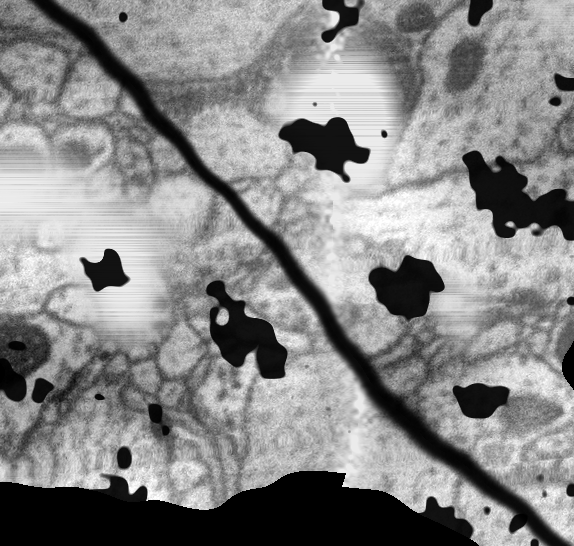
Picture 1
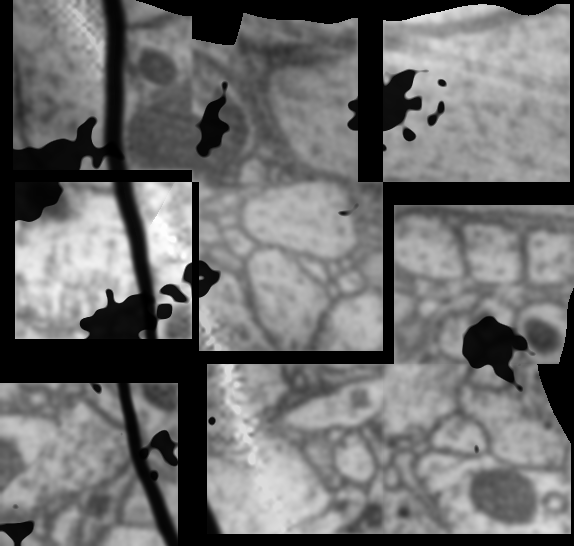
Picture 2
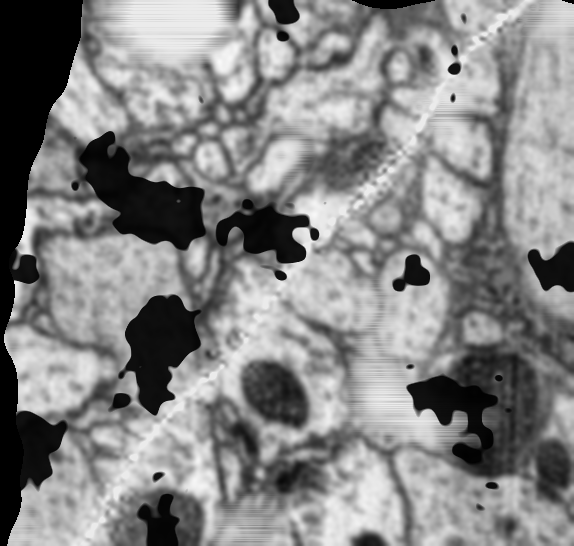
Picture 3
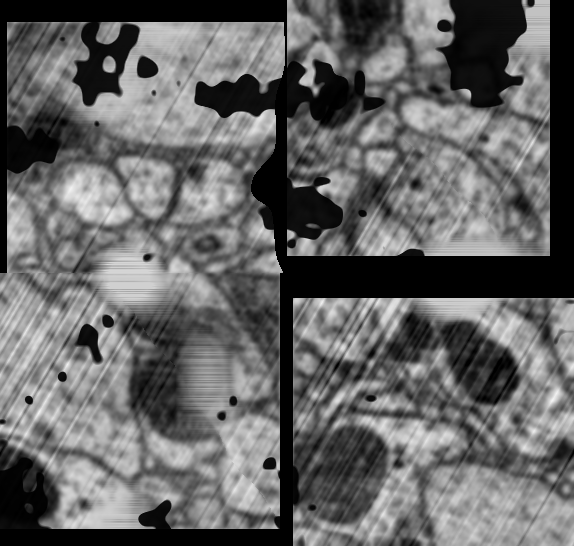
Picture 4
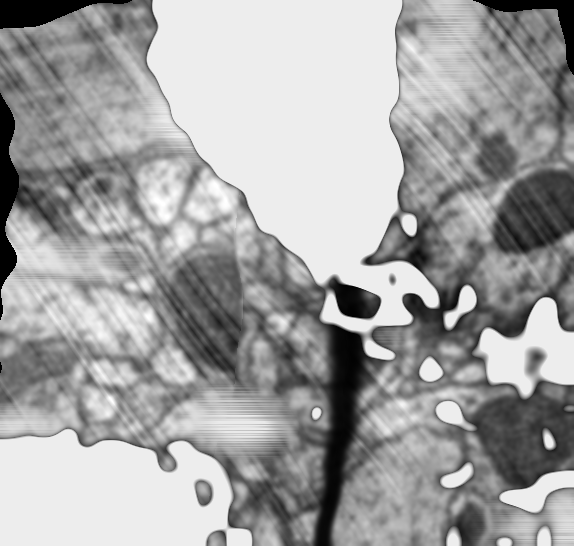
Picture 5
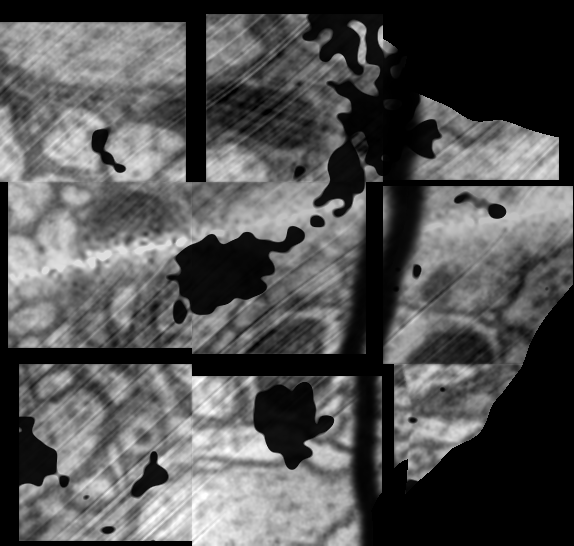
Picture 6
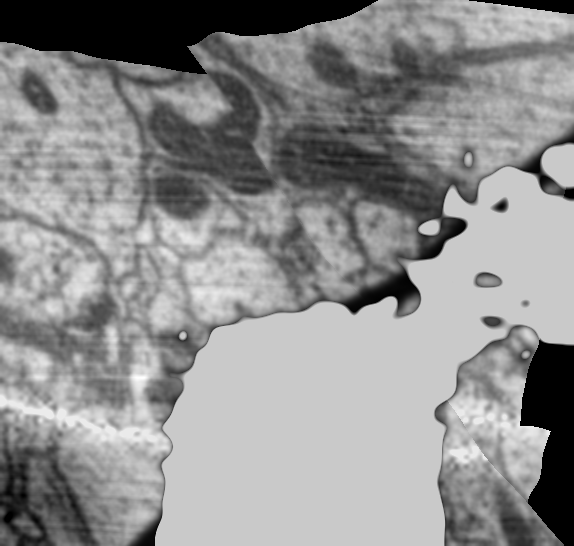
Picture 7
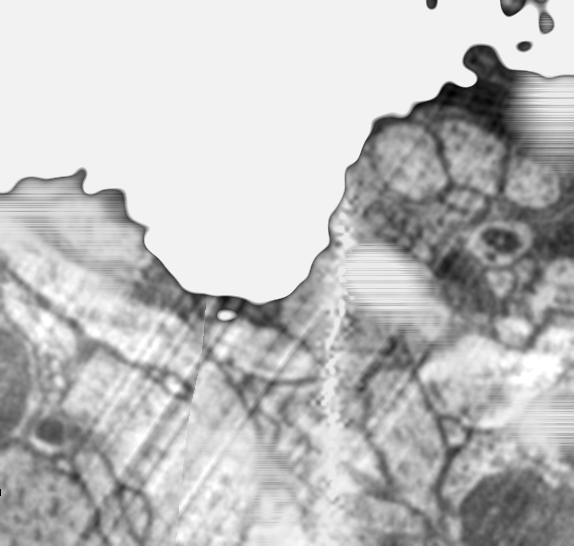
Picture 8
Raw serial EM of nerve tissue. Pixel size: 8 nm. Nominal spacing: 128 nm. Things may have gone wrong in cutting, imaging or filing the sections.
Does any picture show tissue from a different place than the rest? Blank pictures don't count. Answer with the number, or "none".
none

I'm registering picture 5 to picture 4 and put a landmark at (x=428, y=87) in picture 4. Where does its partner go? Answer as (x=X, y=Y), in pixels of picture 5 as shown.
(x=160, y=407)

